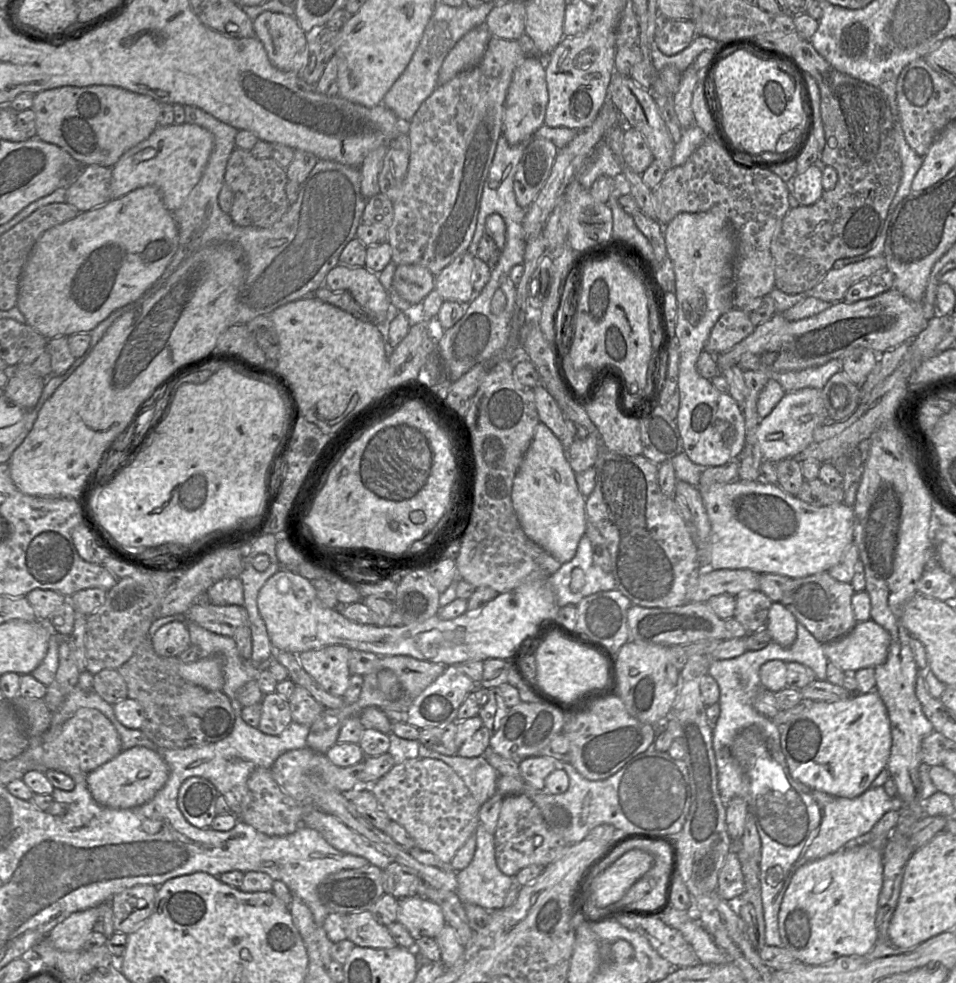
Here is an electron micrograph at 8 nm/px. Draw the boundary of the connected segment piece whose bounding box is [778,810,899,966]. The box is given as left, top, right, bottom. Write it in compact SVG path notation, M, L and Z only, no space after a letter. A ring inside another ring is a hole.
M891 810L885 813L870 832L857 838L851 845L797 869L780 906L778 928L781 947L788 949L798 962L823 965L840 957L865 955L876 945L876 913L883 886L884 848L897 825L898 818L899 811Z

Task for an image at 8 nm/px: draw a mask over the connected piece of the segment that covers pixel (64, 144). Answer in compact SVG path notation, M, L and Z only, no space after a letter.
M64 86L34 95L36 137L54 144L83 166L112 168L128 150L158 127L159 103L153 98L115 86Z

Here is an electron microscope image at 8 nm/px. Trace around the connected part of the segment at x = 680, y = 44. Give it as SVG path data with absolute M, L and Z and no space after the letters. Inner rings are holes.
M661 20L655 44L663 54L672 56L687 48L696 36L691 20Z

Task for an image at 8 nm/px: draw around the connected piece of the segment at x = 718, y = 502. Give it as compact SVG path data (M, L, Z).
M735 480L727 484L712 485L708 490L701 490L701 496L711 525L710 535L710 568L720 569L749 569L758 574L778 574L788 578L804 578L821 572L828 572L836 566L844 556L847 548L854 542L855 513L853 507L842 503L829 506L811 506L795 496L786 493L778 484L761 484L757 481Z

